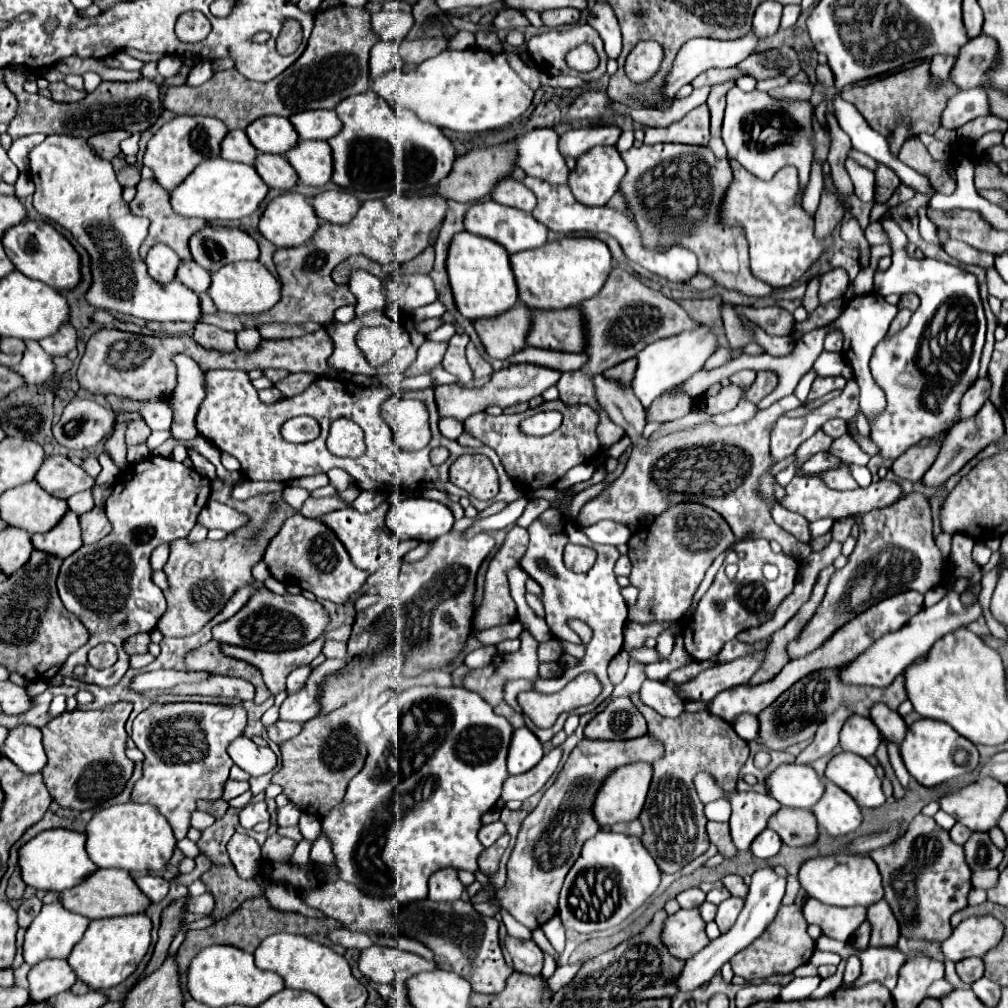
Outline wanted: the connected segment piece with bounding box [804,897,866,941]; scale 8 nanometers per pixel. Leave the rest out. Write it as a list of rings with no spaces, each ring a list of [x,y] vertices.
[[[808,897],[804,903],[804,917],[808,923],[820,925],[824,935],[838,941],[848,941],[852,931],[856,931],[856,927],[866,919],[866,911],[864,907],[830,907]]]

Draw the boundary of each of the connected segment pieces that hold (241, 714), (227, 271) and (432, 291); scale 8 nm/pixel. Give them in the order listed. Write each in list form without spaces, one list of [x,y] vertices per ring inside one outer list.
[[[152,703],[152,705],[150,705],[148,709],[144,709],[144,711],[134,719],[134,723],[132,723],[132,735],[130,735],[130,737],[132,737],[132,741],[136,743],[136,747],[138,747],[140,751],[144,751],[144,755],[146,755],[146,761],[144,761],[144,775],[142,775],[142,779],[134,785],[132,801],[154,805],[154,807],[168,819],[168,823],[172,825],[176,839],[184,839],[186,833],[188,833],[188,829],[190,829],[190,815],[192,815],[192,811],[196,809],[196,801],[198,801],[198,799],[218,799],[218,797],[222,797],[222,785],[224,785],[224,781],[228,779],[228,771],[230,771],[230,767],[232,767],[232,759],[230,759],[230,755],[228,755],[226,749],[228,749],[228,745],[230,745],[234,739],[238,739],[238,737],[244,735],[246,723],[248,723],[248,715],[246,715],[246,709],[244,709],[242,705],[214,705],[214,703]]]
[[[240,261],[224,265],[220,271],[212,273],[208,295],[212,297],[218,311],[234,315],[258,315],[270,311],[280,301],[280,287],[280,279],[274,277],[260,261]]]
[[[402,275],[402,277],[388,277],[386,281],[386,295],[388,305],[396,305],[400,309],[414,311],[416,307],[434,303],[438,299],[436,285],[428,275]]]

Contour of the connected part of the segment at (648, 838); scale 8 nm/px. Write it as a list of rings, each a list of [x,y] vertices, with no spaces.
[[[639,692],[632,694],[630,698],[648,721],[648,735],[664,745],[664,755],[652,763],[654,777],[650,783],[646,805],[640,813],[640,823],[644,827],[642,845],[654,857],[660,871],[676,873],[692,859],[706,853],[710,845],[706,835],[708,819],[704,815],[704,803],[698,799],[694,777],[700,771],[709,772],[726,794],[735,792],[738,773],[748,759],[748,743],[736,735],[730,723],[706,711],[682,713],[680,717],[670,719],[644,705],[639,699]]]

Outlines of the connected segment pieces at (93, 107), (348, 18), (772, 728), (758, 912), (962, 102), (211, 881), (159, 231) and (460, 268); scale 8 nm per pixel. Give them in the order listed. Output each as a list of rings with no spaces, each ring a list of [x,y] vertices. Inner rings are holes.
[[[6,67],[2,71],[4,71],[4,83],[8,87],[14,87],[14,95],[18,97],[18,103],[20,103],[16,119],[8,125],[8,133],[12,135],[12,139],[20,135],[30,135],[30,133],[44,133],[44,135],[66,133],[66,135],[92,137],[96,133],[104,133],[112,129],[124,129],[128,133],[142,133],[150,129],[162,115],[160,87],[156,81],[150,81],[146,77],[134,83],[100,83],[94,93],[88,93],[82,101],[68,105],[68,103],[56,103],[42,95],[26,93],[22,83],[26,81],[28,69]]]
[[[348,5],[332,7],[316,15],[314,31],[306,51],[284,73],[268,83],[244,79],[236,69],[216,71],[210,81],[198,87],[168,87],[164,107],[176,115],[210,115],[226,123],[228,129],[246,129],[264,115],[292,117],[308,109],[334,109],[350,95],[368,89],[368,53],[378,41],[370,27],[370,13]]]
[[[822,669],[814,671],[800,681],[796,681],[788,691],[784,691],[770,707],[766,707],[760,715],[760,735],[758,743],[768,749],[786,749],[794,743],[808,741],[816,735],[818,725],[830,717],[838,707],[848,707],[852,713],[870,717],[870,709],[876,703],[884,703],[890,709],[898,709],[902,701],[908,699],[904,687],[904,673],[900,673],[888,687],[870,687],[870,685],[848,685],[840,679],[840,669]]]
[[[764,867],[764,869],[758,869],[754,875],[752,875],[752,883],[750,883],[750,893],[746,897],[746,903],[744,903],[744,909],[738,917],[738,921],[734,923],[734,927],[720,935],[718,939],[710,941],[708,947],[704,947],[698,955],[694,955],[692,959],[686,961],[684,965],[684,971],[680,975],[678,981],[678,987],[680,991],[692,991],[692,989],[698,989],[700,985],[704,985],[726,961],[730,961],[738,951],[746,949],[754,939],[758,939],[766,927],[772,923],[772,919],[776,917],[778,909],[780,909],[780,901],[784,897],[784,891],[786,891],[786,877],[778,877],[778,873],[772,869],[772,867]]]
[[[984,85],[972,87],[972,89],[958,89],[946,103],[946,109],[942,111],[942,125],[948,129],[960,129],[968,121],[990,115],[990,101],[988,101],[988,89]]]
[[[214,865],[208,873],[202,875],[202,881],[208,885],[208,891],[216,899],[214,917],[222,919],[230,911],[234,911],[240,903],[250,897],[258,897],[264,891],[254,883],[254,879],[240,879],[234,867],[228,865]]]
[[[154,179],[140,181],[140,183],[136,185],[136,189],[138,189],[138,193],[136,193],[136,197],[132,199],[132,203],[130,203],[130,211],[132,211],[134,215],[138,215],[138,217],[150,219],[150,233],[148,233],[146,241],[142,243],[142,247],[140,247],[140,257],[144,259],[146,253],[148,253],[148,249],[150,249],[152,245],[164,243],[164,245],[172,247],[182,261],[190,261],[190,259],[192,259],[192,253],[190,253],[190,249],[188,249],[188,241],[190,241],[190,237],[192,237],[196,231],[204,229],[204,227],[208,225],[208,221],[206,221],[206,219],[190,219],[190,217],[182,217],[182,215],[174,213],[174,211],[172,211],[172,205],[170,205],[170,193],[168,193],[166,189],[162,189]]]
[[[468,231],[456,233],[448,251],[446,269],[456,305],[470,321],[502,315],[518,303],[518,285],[510,267],[510,255],[504,251],[504,247],[500,247],[500,243],[480,239]]]

